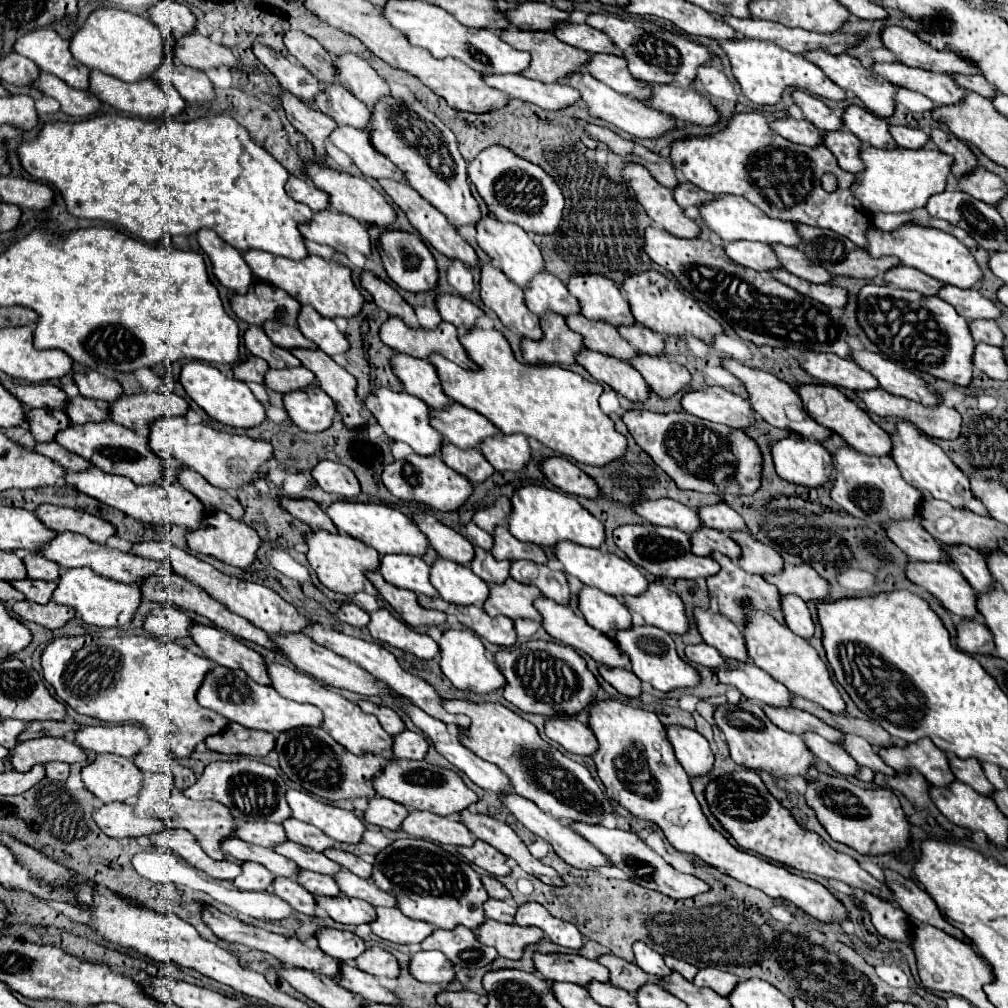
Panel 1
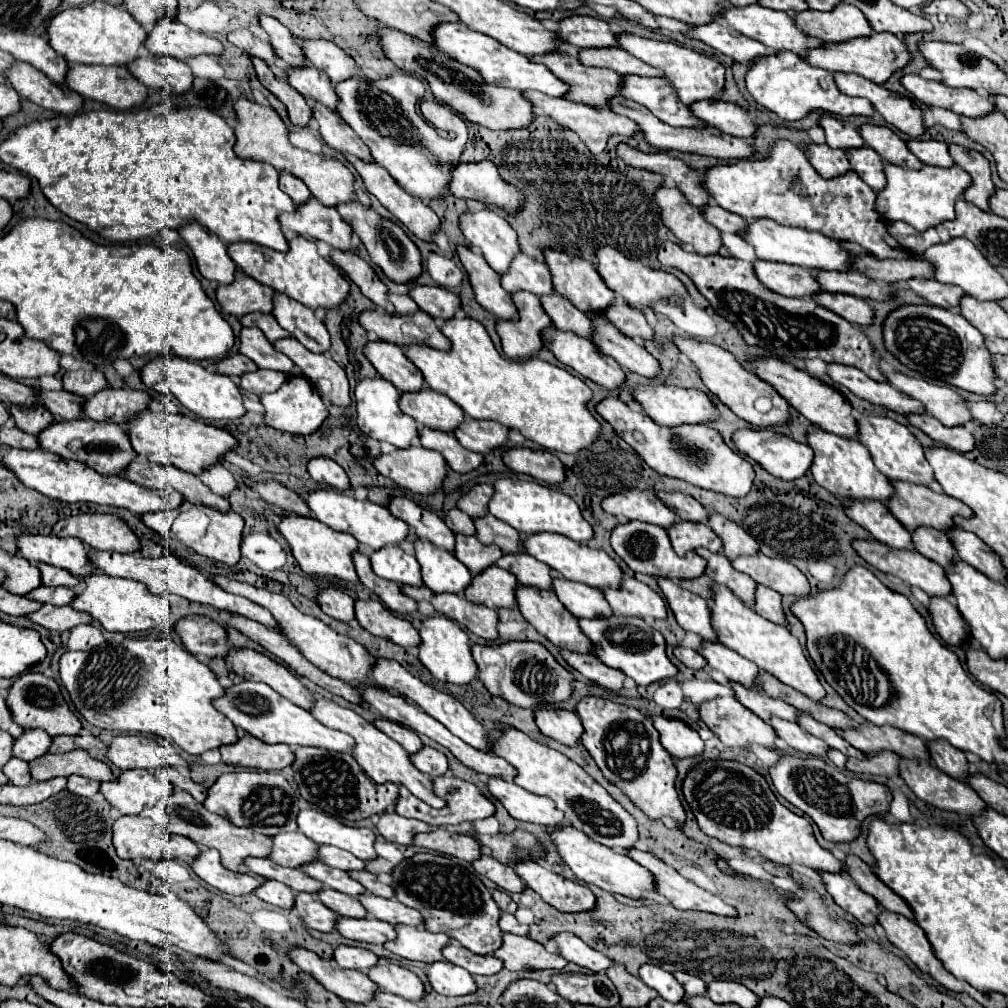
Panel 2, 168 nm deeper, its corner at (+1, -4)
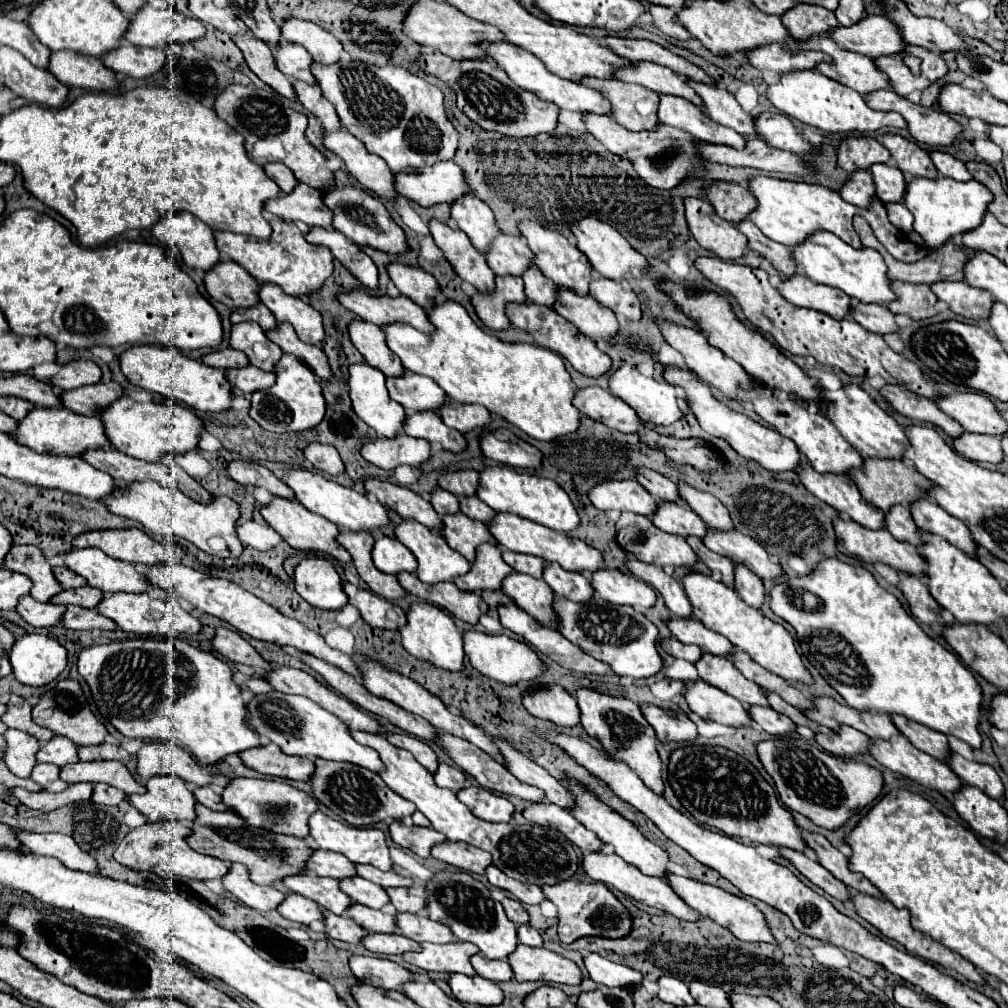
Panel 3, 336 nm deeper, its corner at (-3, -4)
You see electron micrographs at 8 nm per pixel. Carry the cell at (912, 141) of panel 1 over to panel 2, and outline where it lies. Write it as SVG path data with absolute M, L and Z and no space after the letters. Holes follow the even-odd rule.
M912 138L906 142L908 148L918 156L918 160L922 164L932 164L932 166L952 166L952 158L948 154L948 146L944 142L938 142L938 140L918 140L918 138Z

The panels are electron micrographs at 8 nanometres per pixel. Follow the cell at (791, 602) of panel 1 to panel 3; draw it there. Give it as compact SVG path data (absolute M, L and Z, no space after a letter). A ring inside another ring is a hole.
M736 566L736 570L734 570L734 590L752 608L760 608L760 604L766 596L762 580L744 566Z

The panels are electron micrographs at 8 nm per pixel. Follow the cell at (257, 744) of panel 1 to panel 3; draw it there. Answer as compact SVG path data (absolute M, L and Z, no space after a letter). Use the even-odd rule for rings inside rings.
M276 744L244 750L244 752L240 752L240 758L246 762L248 768L252 768L260 774L290 778L290 780L298 780L298 782L310 782L312 772L314 772L312 760L288 756Z

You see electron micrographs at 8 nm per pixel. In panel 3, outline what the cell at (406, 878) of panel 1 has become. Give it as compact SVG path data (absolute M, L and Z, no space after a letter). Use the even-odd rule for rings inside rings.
M460 870L458 872L438 872L426 884L426 890L430 894L426 914L436 922L446 924L458 940L476 944L480 952L492 960L506 960L516 950L518 946L516 924L508 920L502 904L492 900L490 890L482 882L478 882L476 878Z

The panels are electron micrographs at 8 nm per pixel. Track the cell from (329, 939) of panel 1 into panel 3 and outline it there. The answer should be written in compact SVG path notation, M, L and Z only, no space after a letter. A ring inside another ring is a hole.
M352 956L350 968L354 976L364 982L372 984L382 990L398 990L402 992L402 986L406 982L414 980L414 974L406 970L404 966L398 966L384 958L366 958L366 956Z

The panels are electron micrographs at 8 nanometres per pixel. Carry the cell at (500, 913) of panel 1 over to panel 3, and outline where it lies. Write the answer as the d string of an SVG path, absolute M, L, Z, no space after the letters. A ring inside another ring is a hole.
M528 924L518 928L518 940L520 940L522 944L526 944L526 946L532 946L532 948L542 946L542 936L540 936L532 926L528 926Z

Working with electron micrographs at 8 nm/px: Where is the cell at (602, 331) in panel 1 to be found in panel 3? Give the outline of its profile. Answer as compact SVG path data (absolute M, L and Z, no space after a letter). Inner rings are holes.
M536 266L528 268L528 272L524 272L522 280L524 280L524 292L526 292L528 300L542 304L542 306L550 306L550 308L554 306L556 284L552 280L548 280L546 276L542 276L542 272Z

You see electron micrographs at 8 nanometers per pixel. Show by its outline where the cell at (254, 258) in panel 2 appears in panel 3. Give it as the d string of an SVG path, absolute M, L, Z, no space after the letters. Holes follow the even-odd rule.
M272 220L270 226L272 226L272 236L268 240L240 236L234 232L214 232L214 240L224 256L232 258L236 264L246 268L258 282L274 282L290 296L300 296L300 294L308 296L316 292L334 270L332 264L334 258L330 250L326 246L316 246L306 242L302 232L292 222Z

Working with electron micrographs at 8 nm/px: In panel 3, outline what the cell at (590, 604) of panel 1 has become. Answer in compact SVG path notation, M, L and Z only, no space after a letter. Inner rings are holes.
M546 564L542 578L554 590L554 594L572 602L586 602L594 594L594 588L580 572L568 572L558 564Z

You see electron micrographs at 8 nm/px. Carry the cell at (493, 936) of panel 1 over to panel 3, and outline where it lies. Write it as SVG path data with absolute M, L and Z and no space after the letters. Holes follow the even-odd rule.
M518 944L518 948L508 956L508 964L514 970L514 978L518 982L528 980L542 980L542 982L554 982L554 984L570 984L576 986L582 982L580 968L546 948L530 948L524 944Z

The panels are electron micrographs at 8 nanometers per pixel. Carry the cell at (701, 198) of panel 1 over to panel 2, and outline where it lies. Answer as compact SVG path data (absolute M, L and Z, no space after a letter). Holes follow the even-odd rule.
M706 204L702 208L702 216L704 220L708 220L712 226L716 226L718 230L724 230L724 232L732 232L732 234L738 234L740 230L744 230L746 226L746 220L732 214L732 212L726 212L724 208L720 208L718 204Z

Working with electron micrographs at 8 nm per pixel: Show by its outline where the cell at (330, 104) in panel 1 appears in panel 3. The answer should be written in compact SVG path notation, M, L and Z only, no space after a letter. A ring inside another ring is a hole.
M280 40L278 48L274 48L274 60L280 72L294 80L306 80L306 82L316 82L312 76L312 56L306 52L306 48L300 48L298 44Z

